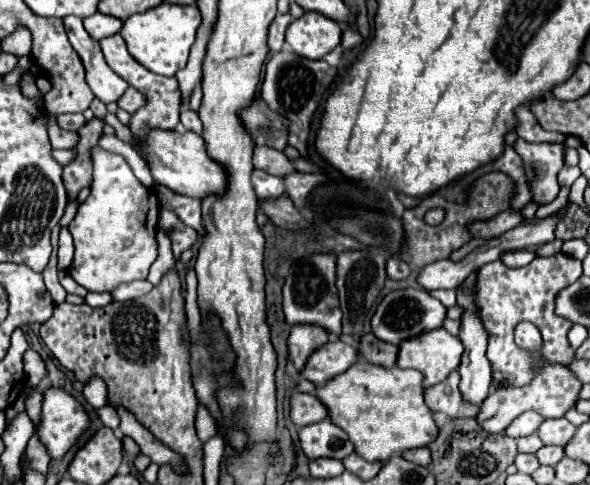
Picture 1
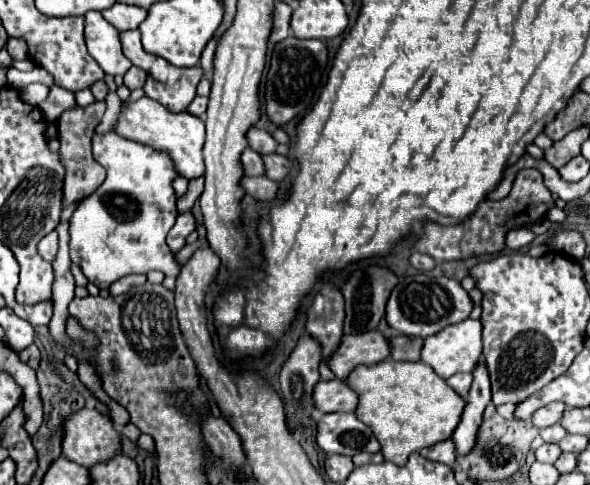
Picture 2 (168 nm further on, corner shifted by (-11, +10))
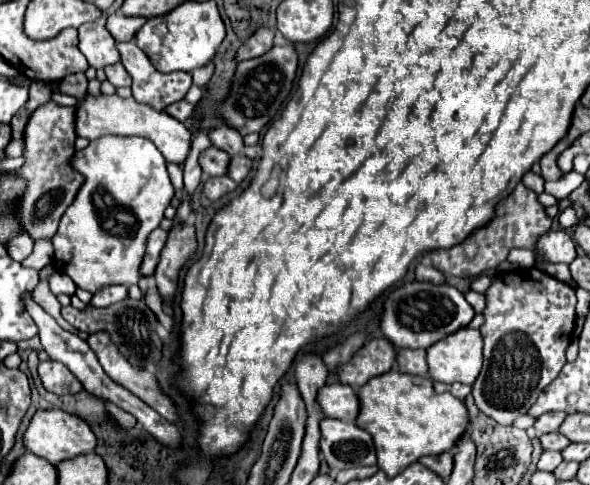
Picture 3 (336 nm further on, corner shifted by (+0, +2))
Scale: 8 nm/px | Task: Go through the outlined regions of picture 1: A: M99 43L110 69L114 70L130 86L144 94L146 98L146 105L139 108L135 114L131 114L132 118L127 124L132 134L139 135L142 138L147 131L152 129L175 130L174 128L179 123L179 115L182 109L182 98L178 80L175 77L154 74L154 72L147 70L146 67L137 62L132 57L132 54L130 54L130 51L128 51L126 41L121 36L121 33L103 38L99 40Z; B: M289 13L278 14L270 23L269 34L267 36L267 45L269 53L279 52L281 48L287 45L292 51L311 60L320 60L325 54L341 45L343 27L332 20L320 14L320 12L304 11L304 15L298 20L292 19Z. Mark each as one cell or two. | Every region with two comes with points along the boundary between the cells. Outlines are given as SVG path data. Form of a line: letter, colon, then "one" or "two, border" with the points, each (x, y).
A: one
B: two, border (293, 19), (285, 29), (285, 44)

